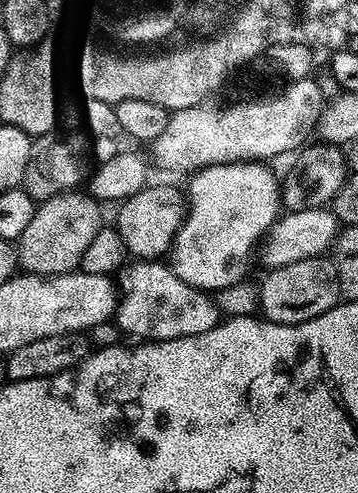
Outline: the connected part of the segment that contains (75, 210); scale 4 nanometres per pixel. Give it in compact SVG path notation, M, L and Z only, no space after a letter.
M67 191L58 193L55 197L45 198L35 208L32 223L28 223L28 227L24 227L24 231L18 236L16 242L17 264L25 272L36 273L40 277L55 277L61 273L75 272L81 266L84 251L88 251L92 239L96 239L96 231L103 228L102 209L103 206L86 191Z

